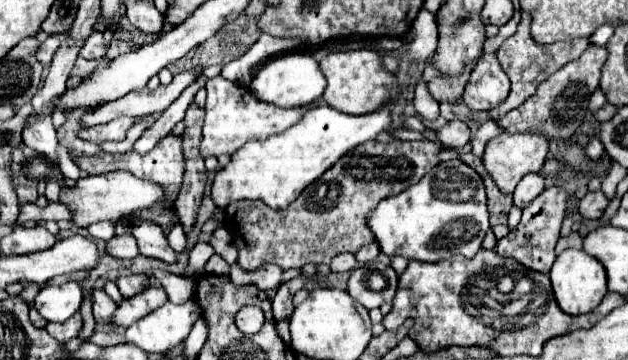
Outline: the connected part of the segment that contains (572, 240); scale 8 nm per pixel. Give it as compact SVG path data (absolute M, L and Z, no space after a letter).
M571 232L569 236L565 236L565 238L559 238L559 242L557 242L557 254L561 254L563 250L567 250L567 248L581 248L581 236L577 234L577 232Z

